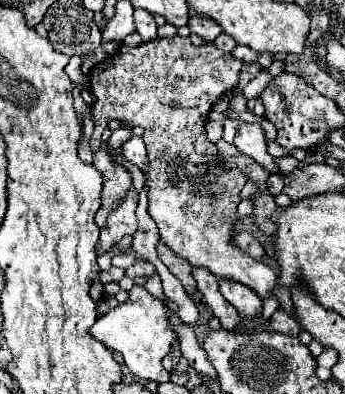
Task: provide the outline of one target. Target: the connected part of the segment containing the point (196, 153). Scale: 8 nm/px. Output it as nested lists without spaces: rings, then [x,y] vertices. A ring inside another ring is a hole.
[[[175,34],[171,38],[157,38],[151,42],[143,42],[133,48],[121,44],[113,56],[107,56],[103,62],[95,64],[89,72],[89,90],[95,98],[95,102],[91,106],[95,130],[93,130],[89,144],[91,144],[93,152],[97,152],[101,148],[101,132],[103,132],[103,128],[107,128],[109,120],[121,120],[131,126],[141,126],[145,130],[143,140],[145,140],[147,158],[149,158],[147,172],[145,172],[147,190],[149,190],[147,192],[149,194],[149,214],[159,228],[161,240],[177,256],[189,260],[191,266],[205,266],[219,278],[229,278],[229,280],[247,284],[261,298],[267,298],[269,294],[275,292],[275,296],[281,302],[281,308],[291,312],[293,302],[291,302],[289,288],[275,290],[275,286],[277,286],[275,272],[267,264],[257,262],[251,256],[247,256],[247,252],[237,248],[237,244],[233,242],[235,224],[239,220],[239,214],[237,214],[237,204],[241,200],[239,194],[247,182],[247,176],[239,174],[237,168],[231,168],[223,160],[217,146],[213,142],[209,142],[207,130],[205,130],[211,106],[225,92],[229,92],[237,86],[241,66],[243,66],[241,60],[233,58],[231,52],[223,52],[223,50],[215,48],[213,42],[193,46],[189,38],[183,38],[179,34]],[[173,178],[177,180],[177,184],[171,182]]]

